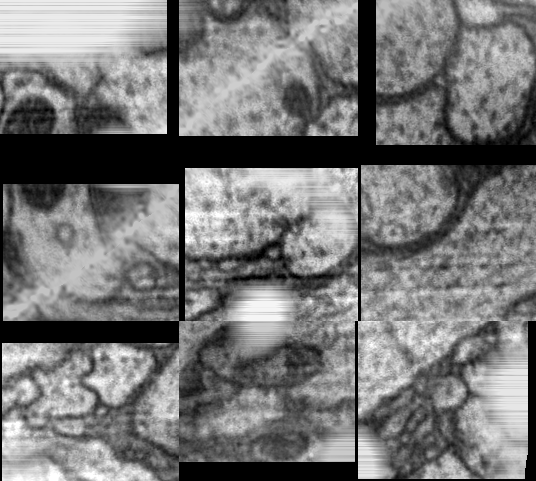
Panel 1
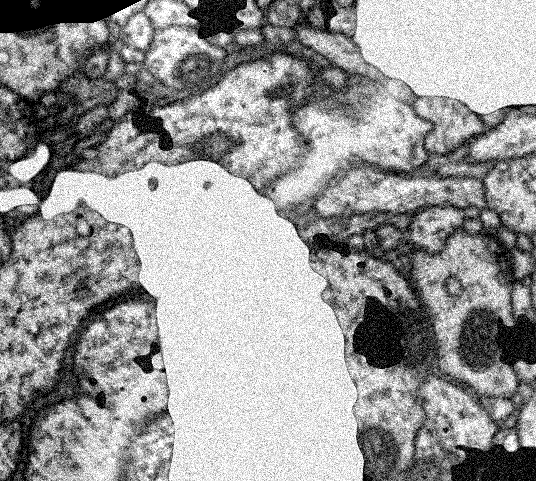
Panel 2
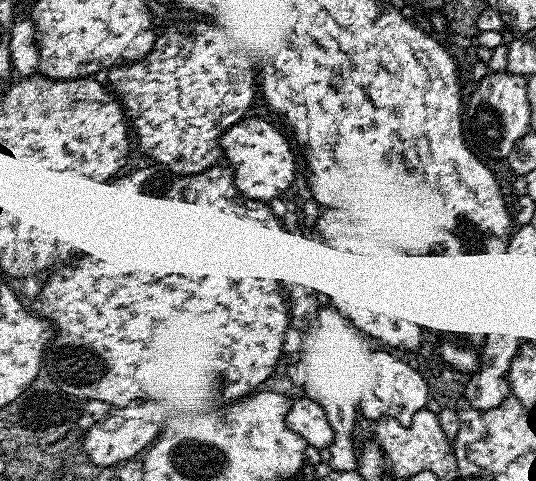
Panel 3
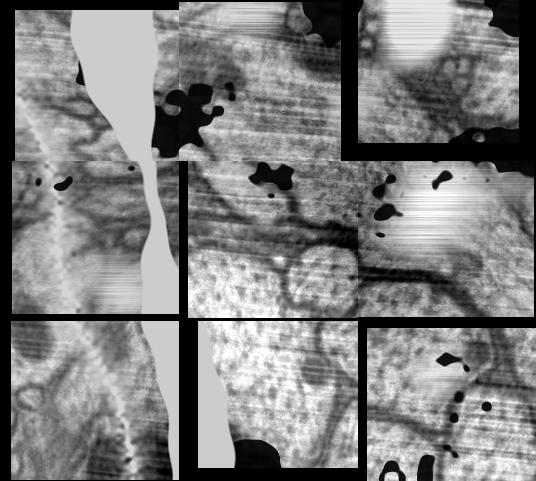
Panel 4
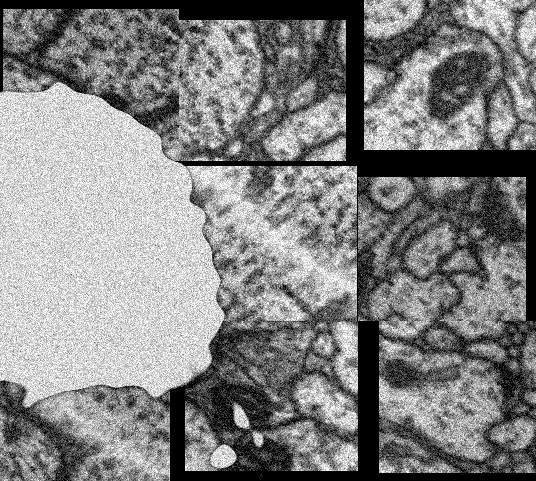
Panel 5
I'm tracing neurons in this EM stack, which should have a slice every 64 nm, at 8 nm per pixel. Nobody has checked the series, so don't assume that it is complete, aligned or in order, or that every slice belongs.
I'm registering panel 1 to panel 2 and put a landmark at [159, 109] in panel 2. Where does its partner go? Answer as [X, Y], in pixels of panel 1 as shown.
[330, 409]

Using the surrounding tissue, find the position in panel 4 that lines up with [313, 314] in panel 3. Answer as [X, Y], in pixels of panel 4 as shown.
[210, 222]

